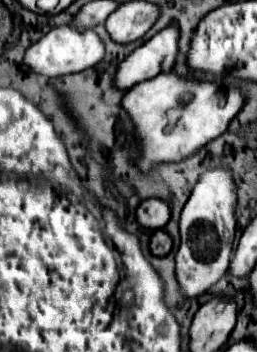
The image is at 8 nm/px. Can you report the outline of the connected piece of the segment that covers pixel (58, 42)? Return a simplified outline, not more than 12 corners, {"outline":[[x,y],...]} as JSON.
{"outline":[[52,29],[24,53],[46,77],[80,73],[104,57],[94,31]]}

